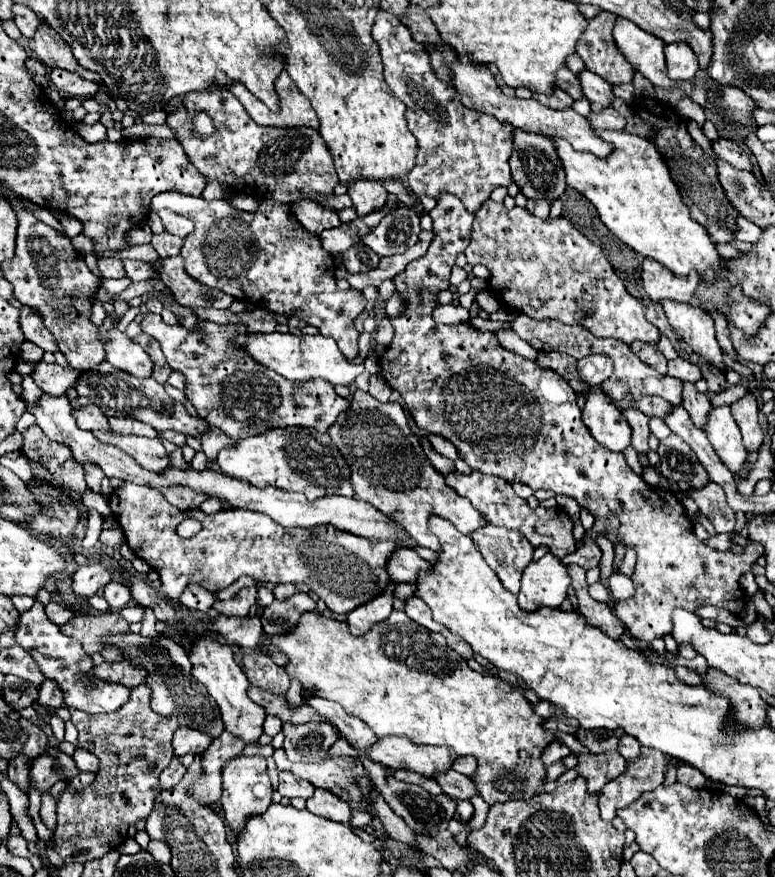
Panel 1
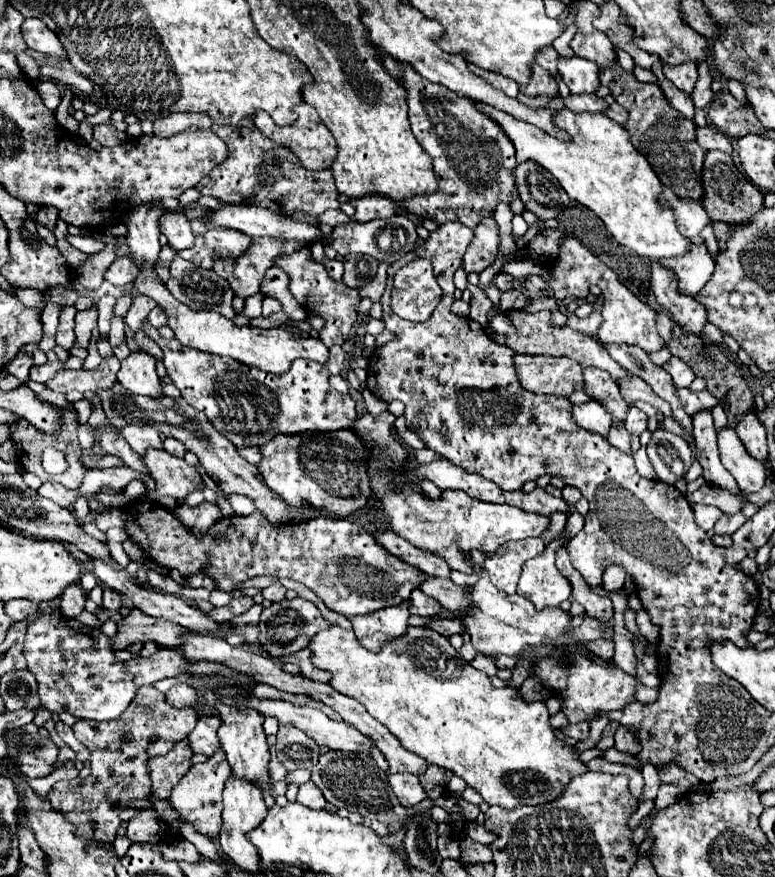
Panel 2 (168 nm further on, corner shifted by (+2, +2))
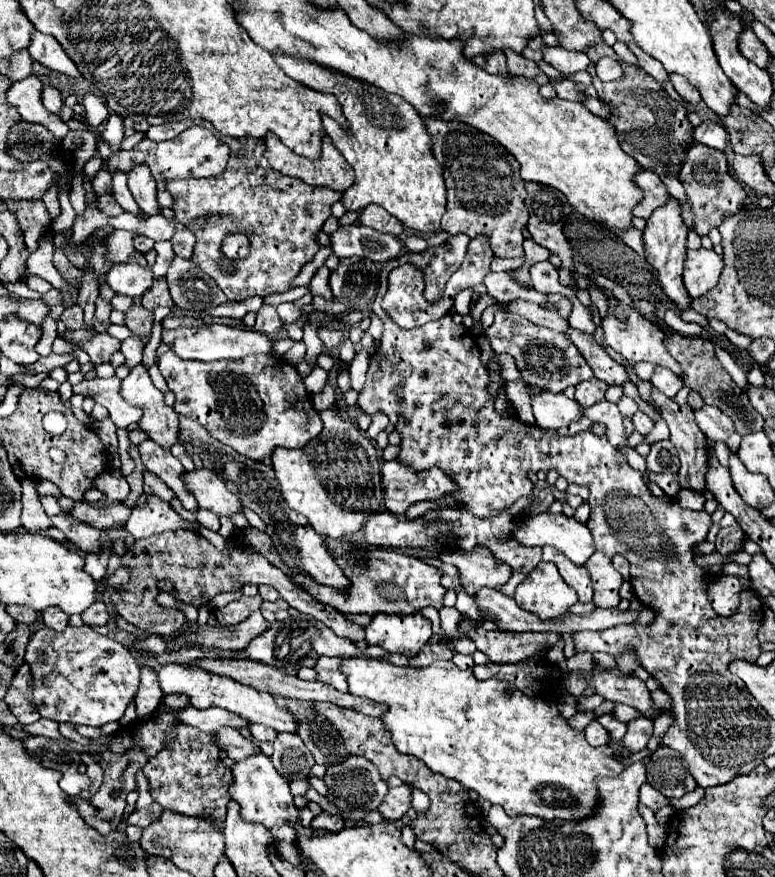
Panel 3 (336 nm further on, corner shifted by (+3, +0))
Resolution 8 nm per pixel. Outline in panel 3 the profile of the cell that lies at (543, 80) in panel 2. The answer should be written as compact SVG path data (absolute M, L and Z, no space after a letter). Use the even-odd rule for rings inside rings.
M511 49L505 51L505 57L507 57L507 69L509 69L511 75L533 79L537 85L545 85L545 83L549 83L549 77L537 67L535 61L525 59L523 55L519 55L519 53L511 51Z

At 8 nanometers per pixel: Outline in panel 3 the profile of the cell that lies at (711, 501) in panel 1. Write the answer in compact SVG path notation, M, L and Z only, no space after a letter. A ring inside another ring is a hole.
M725 527L717 533L717 541L715 541L715 549L721 555L731 555L735 551L741 549L745 539L745 533L739 527Z

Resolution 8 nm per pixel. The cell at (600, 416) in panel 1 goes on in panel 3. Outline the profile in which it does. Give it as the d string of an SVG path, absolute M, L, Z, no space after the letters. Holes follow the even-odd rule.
M539 393L531 399L531 409L535 415L537 427L543 429L559 429L569 425L575 419L581 419L583 415L579 413L579 403L573 399L567 399L563 393L553 395L553 393Z

